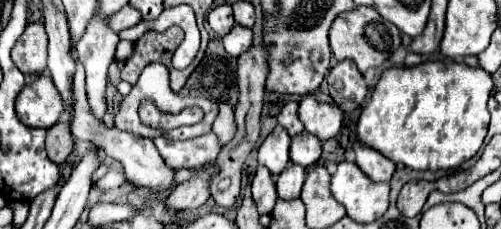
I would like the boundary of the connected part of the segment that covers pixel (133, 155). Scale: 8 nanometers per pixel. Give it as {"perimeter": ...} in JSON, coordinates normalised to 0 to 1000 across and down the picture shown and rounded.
{"perimeter":[[[152,279],[152,323],[148,323],[148,358],[144,358],[144,454],[140,454],[140,576],[148,594],[148,611],[172,611],[184,629],[200,629],[200,655],[208,655],[224,699],[244,707],[251,777],[259,803],[267,803],[271,821],[295,821],[307,847],[331,847],[343,838],[343,821],[351,812],[351,734],[339,734],[327,690],[319,681],[315,646],[307,638],[303,611],[287,611],[275,603],[259,576],[236,568],[236,559],[212,559],[208,541],[192,541],[192,515],[184,507],[180,472],[176,472],[176,437],[172,437],[172,393],[168,393],[168,306],[160,297],[160,279]]]}

